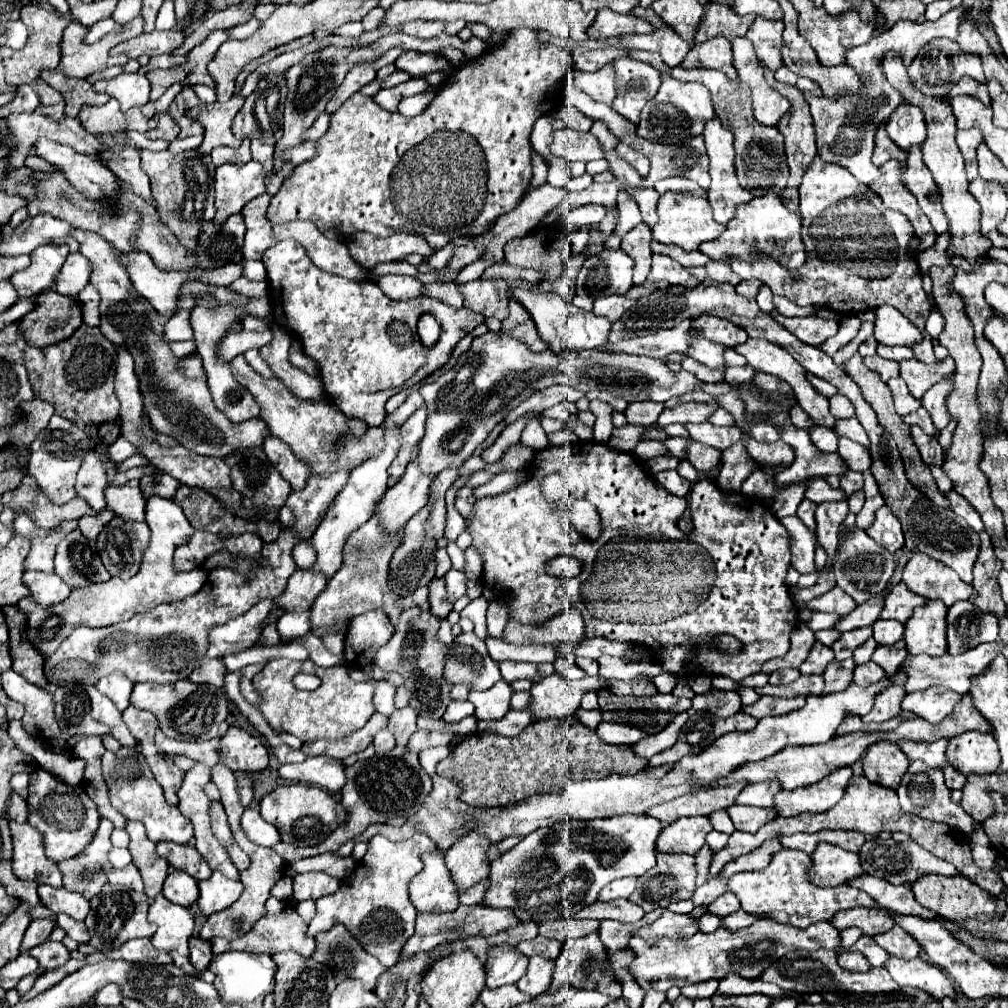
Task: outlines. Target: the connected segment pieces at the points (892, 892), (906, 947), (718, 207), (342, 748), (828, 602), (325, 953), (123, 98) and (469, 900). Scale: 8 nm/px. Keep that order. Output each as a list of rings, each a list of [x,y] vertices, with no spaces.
[[[863,873],[861,877],[853,877],[847,881],[847,885],[859,889],[859,891],[865,891],[877,905],[885,907],[885,909],[891,909],[895,913],[901,913],[901,915],[917,915],[917,917],[923,917],[923,919],[933,919],[935,913],[921,907],[911,889],[907,885],[893,885],[889,883],[887,879],[879,879],[879,877],[873,877],[873,875],[867,875]]]
[[[895,925],[891,931],[887,933],[879,933],[873,937],[877,941],[877,945],[881,945],[889,955],[901,957],[901,959],[917,959],[921,955],[921,945],[907,933],[903,931],[899,925]]]
[[[717,117],[705,125],[705,145],[707,145],[707,155],[709,155],[709,175],[711,175],[711,187],[709,187],[709,203],[713,207],[715,221],[721,225],[727,225],[735,217],[735,209],[741,203],[747,203],[753,199],[753,195],[743,189],[737,181],[735,175],[735,165],[733,165],[733,133],[729,129],[721,127],[721,121]]]
[[[375,713],[367,721],[365,727],[355,731],[353,735],[349,735],[349,737],[345,737],[341,741],[321,739],[321,741],[313,741],[313,743],[305,743],[303,745],[303,753],[307,757],[311,757],[311,755],[329,755],[329,757],[335,757],[335,759],[345,759],[345,757],[349,757],[353,753],[363,751],[367,745],[371,745],[377,731],[385,729],[387,723],[388,717],[381,713]]]
[[[835,587],[831,591],[827,591],[825,595],[805,603],[807,607],[813,607],[815,611],[829,611],[829,613],[839,613],[839,615],[849,615],[857,603],[853,601],[851,595],[847,595],[843,589]]]
[[[333,925],[329,931],[317,933],[317,949],[311,955],[317,963],[329,965],[337,983],[345,981],[347,977],[361,979],[365,989],[375,989],[379,975],[385,967],[369,955],[355,937],[345,929],[345,925]]]
[[[121,73],[119,77],[109,81],[97,81],[93,89],[117,99],[121,111],[143,107],[149,101],[149,81],[141,73]]]
[[[489,879],[479,881],[471,889],[467,889],[465,893],[459,893],[459,903],[461,905],[479,905],[479,903],[483,903],[483,897],[485,897],[487,889],[489,889]]]

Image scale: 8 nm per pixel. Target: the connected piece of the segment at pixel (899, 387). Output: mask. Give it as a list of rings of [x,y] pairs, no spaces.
[[[895,377],[887,383],[891,387],[891,393],[893,393],[893,401],[895,401],[895,411],[899,415],[907,415],[915,409],[921,407],[921,401],[919,399],[913,399],[913,395],[909,393],[905,381],[901,377]]]

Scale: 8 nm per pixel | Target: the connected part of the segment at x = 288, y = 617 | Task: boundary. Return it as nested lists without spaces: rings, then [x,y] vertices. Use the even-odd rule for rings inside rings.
[[[309,611],[301,613],[301,615],[283,613],[281,619],[277,621],[277,629],[279,629],[279,635],[283,635],[285,639],[301,637],[303,633],[309,631]]]

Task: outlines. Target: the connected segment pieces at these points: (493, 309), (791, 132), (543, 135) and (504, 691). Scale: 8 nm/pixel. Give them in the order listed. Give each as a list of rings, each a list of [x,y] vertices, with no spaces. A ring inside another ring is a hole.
[[[485,279],[459,285],[459,293],[463,295],[463,307],[481,313],[483,317],[495,317],[499,321],[503,321],[509,315],[507,289],[509,287],[505,281]]]
[[[765,67],[765,79],[773,89],[777,89],[777,91],[789,89],[787,99],[791,101],[791,109],[789,109],[789,113],[785,113],[785,117],[781,117],[781,121],[777,123],[777,129],[785,135],[785,153],[787,153],[787,163],[791,169],[789,185],[799,185],[805,165],[809,165],[809,161],[813,161],[813,157],[817,155],[813,119],[811,119],[809,105],[807,105],[803,93],[793,91],[793,89],[797,89],[793,85],[775,81],[773,75],[775,73]]]
[[[549,115],[539,117],[539,119],[535,121],[533,133],[531,133],[531,145],[533,145],[533,149],[535,149],[541,157],[545,157],[545,159],[549,159],[549,155],[551,155],[551,151],[549,151],[551,133],[553,133],[553,129],[551,129],[551,117],[549,117]]]
[[[501,679],[487,691],[471,691],[469,701],[475,705],[475,717],[485,721],[497,721],[509,711],[509,699],[513,689]]]

